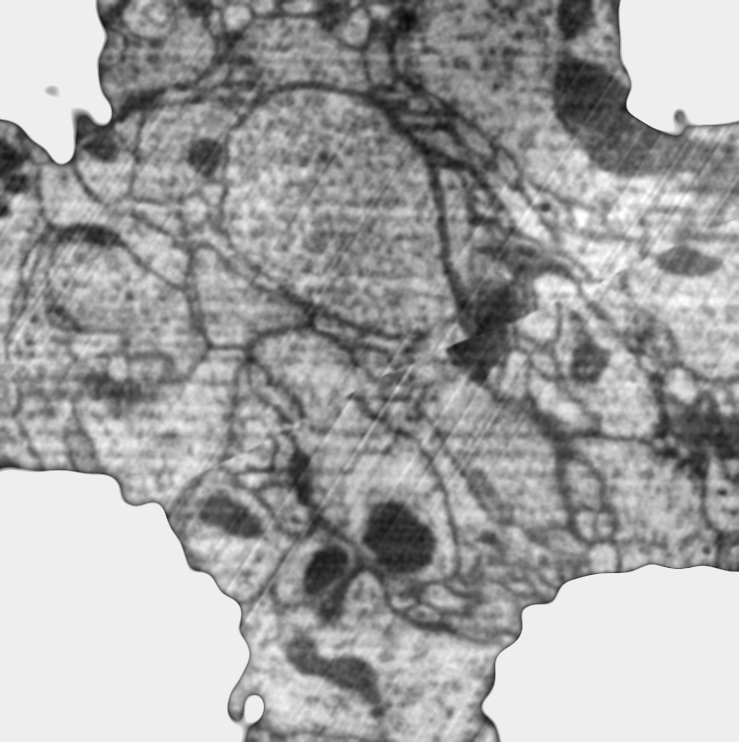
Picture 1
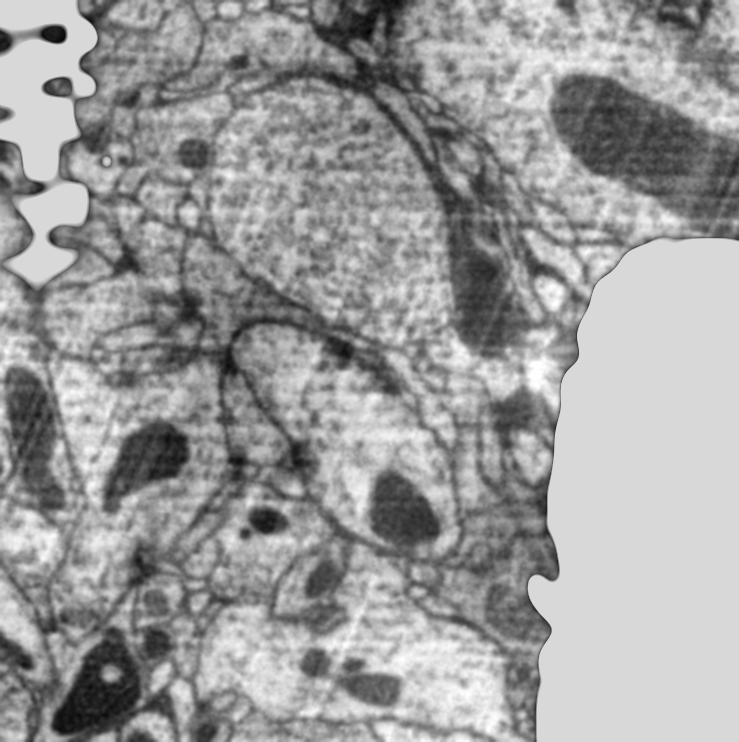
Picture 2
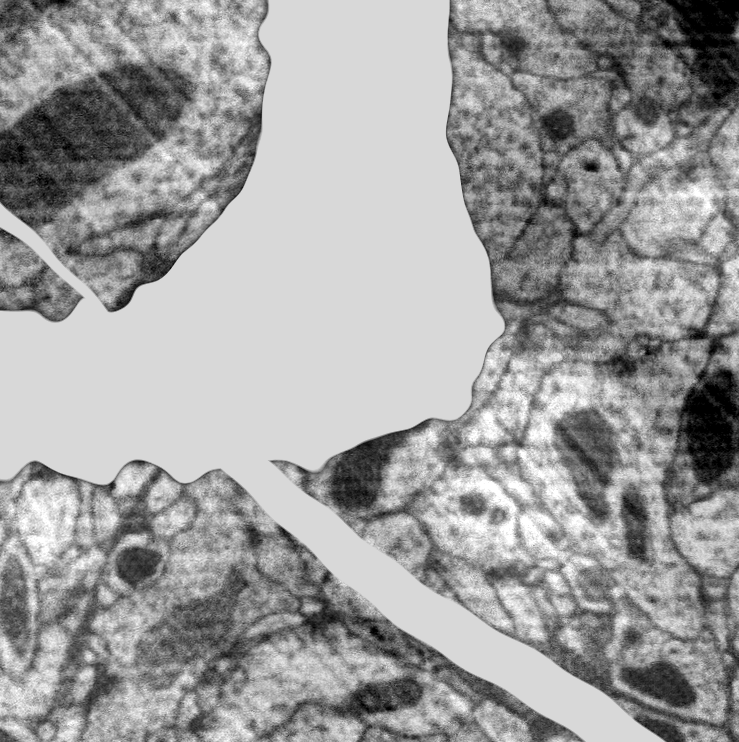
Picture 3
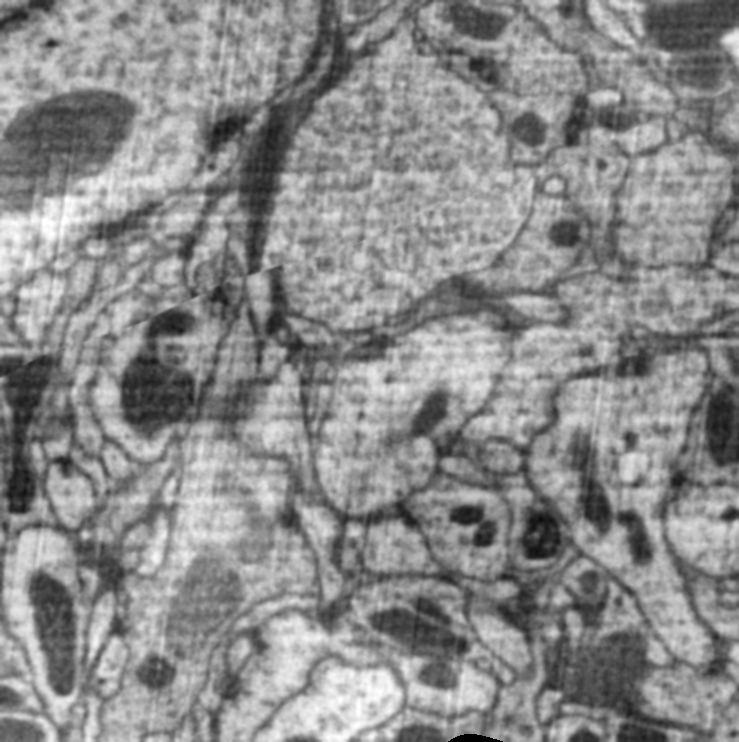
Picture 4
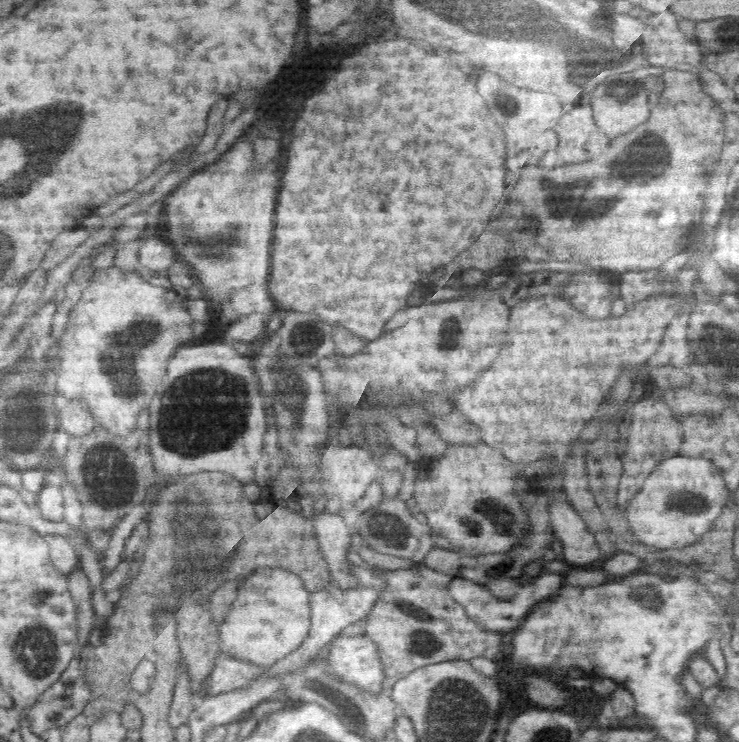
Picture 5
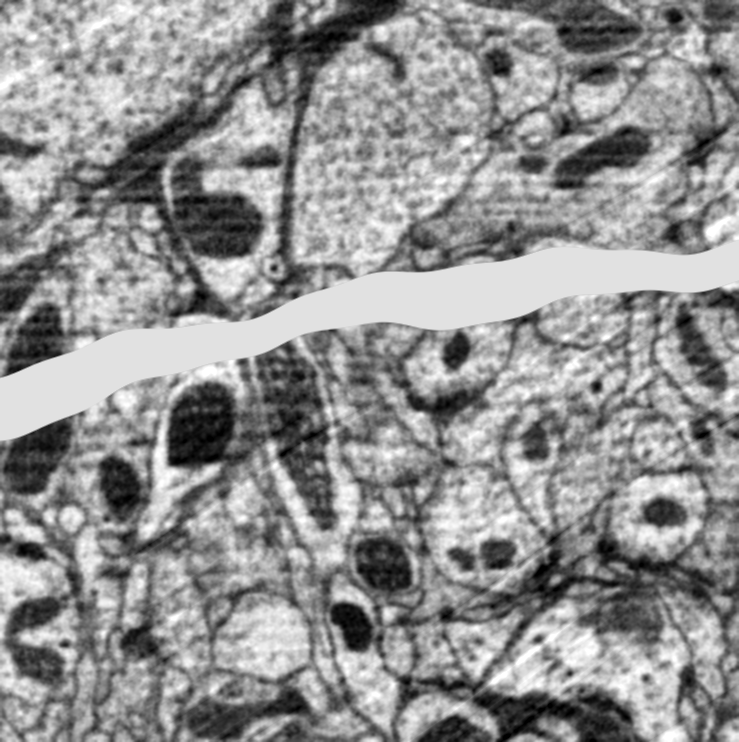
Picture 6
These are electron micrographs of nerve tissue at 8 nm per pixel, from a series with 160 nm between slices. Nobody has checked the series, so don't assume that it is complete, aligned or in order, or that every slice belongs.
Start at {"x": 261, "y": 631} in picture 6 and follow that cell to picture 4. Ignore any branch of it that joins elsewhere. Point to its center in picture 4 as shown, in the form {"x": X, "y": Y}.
{"x": 285, "y": 648}

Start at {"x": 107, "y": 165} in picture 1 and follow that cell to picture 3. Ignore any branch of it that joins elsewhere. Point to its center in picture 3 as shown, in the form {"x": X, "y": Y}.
{"x": 643, "y": 127}

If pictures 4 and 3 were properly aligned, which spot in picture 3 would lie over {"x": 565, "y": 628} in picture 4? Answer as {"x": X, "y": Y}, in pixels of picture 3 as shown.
{"x": 567, "y": 616}

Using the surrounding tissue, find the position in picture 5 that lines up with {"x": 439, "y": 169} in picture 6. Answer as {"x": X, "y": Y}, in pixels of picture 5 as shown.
{"x": 436, "y": 203}

